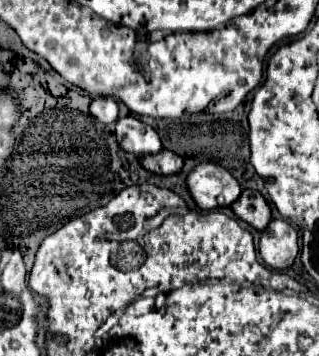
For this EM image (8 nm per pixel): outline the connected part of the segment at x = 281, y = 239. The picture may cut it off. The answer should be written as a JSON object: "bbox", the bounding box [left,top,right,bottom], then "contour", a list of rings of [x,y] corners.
{"bbox":[259,220,299,270],"contour":[[[271,220],[261,232],[259,254],[263,262],[275,270],[289,268],[299,254],[297,230],[287,220]]]}

